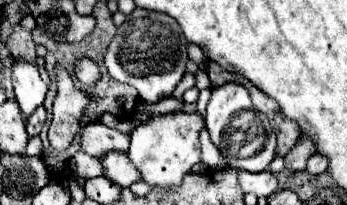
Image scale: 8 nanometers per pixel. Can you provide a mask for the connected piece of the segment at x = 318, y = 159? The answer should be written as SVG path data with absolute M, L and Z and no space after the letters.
M320 154L310 156L310 160L306 162L306 172L310 172L310 174L322 174L322 172L326 172L326 168L328 168L328 160Z

